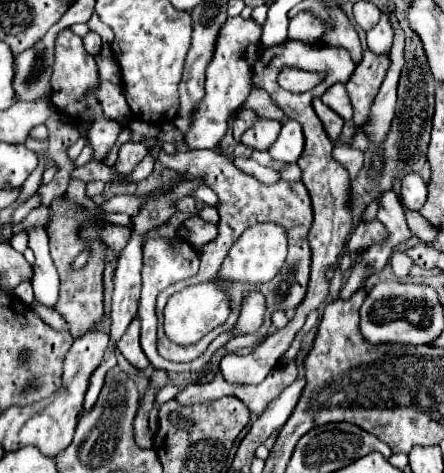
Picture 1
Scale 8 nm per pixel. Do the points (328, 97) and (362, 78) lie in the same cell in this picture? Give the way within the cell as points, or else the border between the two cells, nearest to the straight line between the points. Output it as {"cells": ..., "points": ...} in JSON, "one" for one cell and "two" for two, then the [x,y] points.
{"cells":"two","points":[[345,84],[348,96],[352,104],[352,120]]}

